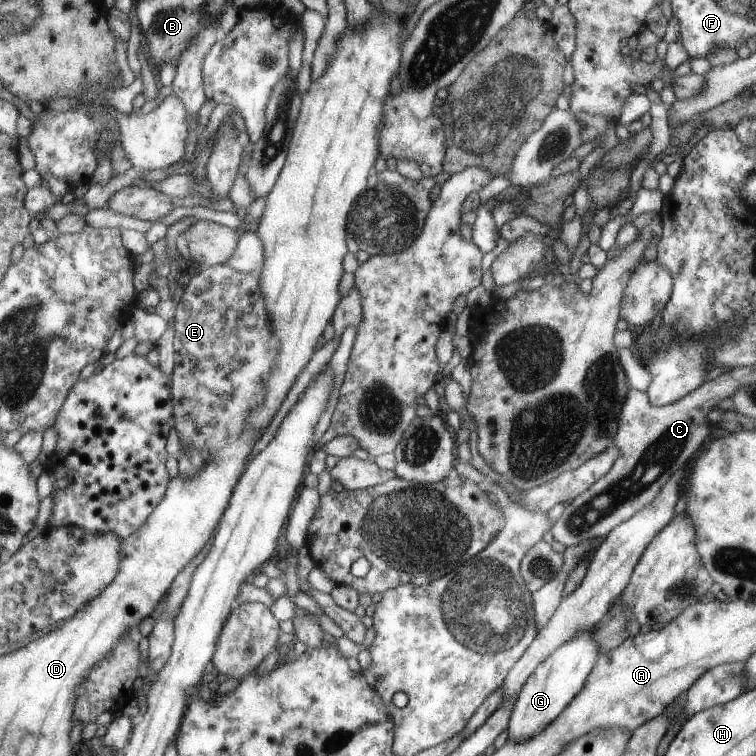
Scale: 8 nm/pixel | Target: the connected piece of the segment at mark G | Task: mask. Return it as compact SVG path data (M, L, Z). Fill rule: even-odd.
M595 628L575 635L573 639L557 647L523 683L512 706L508 725L507 740L522 743L538 735L562 712L571 699L582 690L586 676L594 668L599 656L598 644L592 634Z

